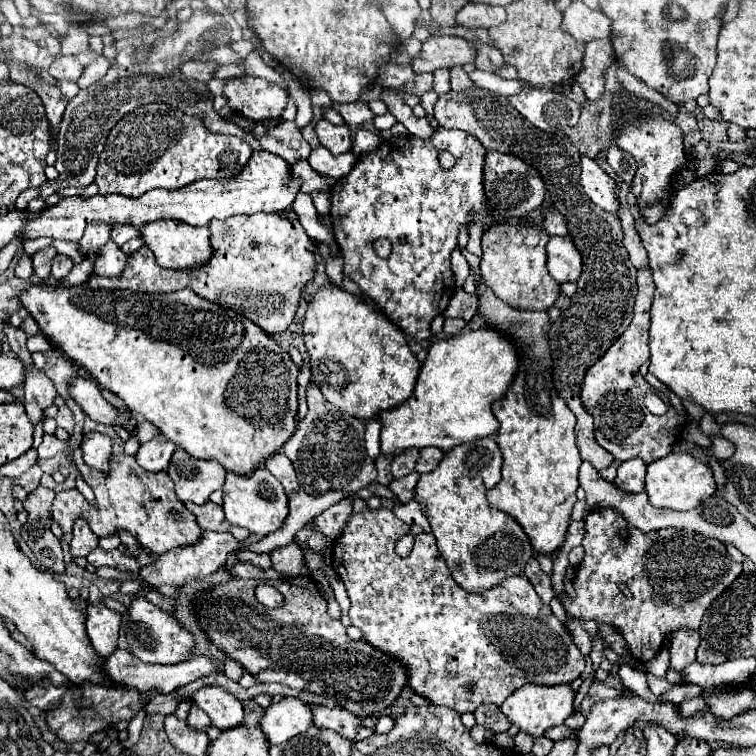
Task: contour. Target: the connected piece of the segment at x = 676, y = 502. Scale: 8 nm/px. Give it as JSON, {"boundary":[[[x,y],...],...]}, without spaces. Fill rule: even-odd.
{"boundary":[[[671,452],[669,456],[651,462],[647,466],[645,480],[647,480],[645,492],[649,496],[651,506],[669,508],[669,510],[693,510],[703,500],[711,498],[717,490],[711,468],[687,452]]]}

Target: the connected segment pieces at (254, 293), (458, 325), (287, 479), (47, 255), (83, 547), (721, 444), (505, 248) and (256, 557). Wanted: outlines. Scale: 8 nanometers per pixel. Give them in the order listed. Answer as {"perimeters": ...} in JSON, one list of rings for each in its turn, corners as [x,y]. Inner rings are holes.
{"perimeters":[[[[251,214],[227,220],[213,220],[211,232],[211,260],[189,270],[165,270],[157,266],[153,252],[143,246],[129,254],[125,270],[117,278],[95,276],[87,280],[91,288],[123,288],[135,292],[175,292],[189,288],[205,300],[237,310],[251,322],[257,322],[267,334],[283,332],[295,316],[303,286],[313,278],[315,270],[315,242],[305,234],[299,222],[289,222],[279,214]]],[[[455,318],[455,320],[445,320],[445,326],[443,326],[443,334],[447,334],[447,336],[455,336],[455,334],[459,334],[463,328],[465,328],[465,320],[459,320],[459,318]]],[[[277,452],[273,456],[269,456],[265,460],[265,468],[285,486],[285,492],[293,492],[297,490],[297,476],[295,476],[295,468],[289,462],[289,458],[283,452]]],[[[53,246],[43,248],[43,250],[37,250],[37,252],[33,254],[33,270],[35,270],[35,274],[37,274],[39,278],[45,278],[45,270],[49,272],[51,260],[53,260],[55,256],[57,256],[57,250],[55,250]]],[[[79,518],[73,524],[73,540],[71,540],[71,554],[73,556],[87,556],[97,548],[99,538],[91,532],[85,518]]],[[[715,436],[715,438],[711,438],[711,442],[713,442],[713,444],[711,444],[711,450],[713,450],[713,454],[715,454],[717,460],[727,460],[727,458],[733,456],[735,446],[733,446],[727,438]]],[[[501,224],[483,234],[483,258],[481,274],[485,284],[509,306],[521,306],[521,310],[547,310],[561,294],[561,286],[553,282],[547,270],[545,246],[549,236],[545,230],[533,230],[529,226]]],[[[241,552],[239,554],[239,560],[241,562],[249,562],[249,564],[253,564],[253,566],[257,566],[257,568],[261,568],[261,570],[269,570],[272,567],[271,562],[269,562],[269,554],[255,554],[255,552]]]]}

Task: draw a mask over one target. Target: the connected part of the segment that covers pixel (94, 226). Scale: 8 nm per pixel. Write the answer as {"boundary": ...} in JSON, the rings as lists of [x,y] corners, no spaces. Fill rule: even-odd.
{"boundary":[[[91,222],[87,228],[85,228],[85,234],[79,242],[79,246],[85,250],[87,258],[93,258],[99,248],[109,240],[109,232],[111,232],[111,224],[107,222]]]}

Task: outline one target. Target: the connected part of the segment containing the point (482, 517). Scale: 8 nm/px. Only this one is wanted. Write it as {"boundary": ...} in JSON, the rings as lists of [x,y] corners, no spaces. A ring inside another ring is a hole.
{"boundary":[[[491,436],[465,442],[445,452],[439,466],[423,474],[415,488],[415,500],[431,524],[431,532],[453,578],[475,594],[503,578],[523,574],[527,560],[533,556],[533,546],[521,524],[509,514],[493,510],[487,502],[487,490],[501,480],[501,462],[499,446]]]}

